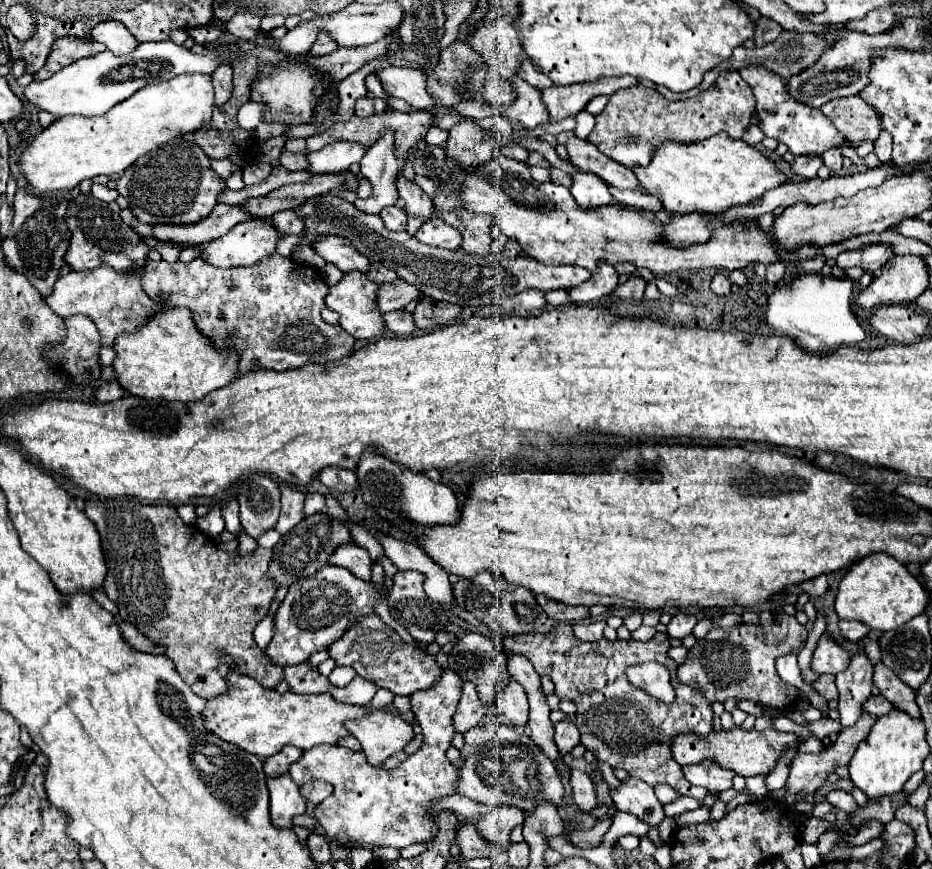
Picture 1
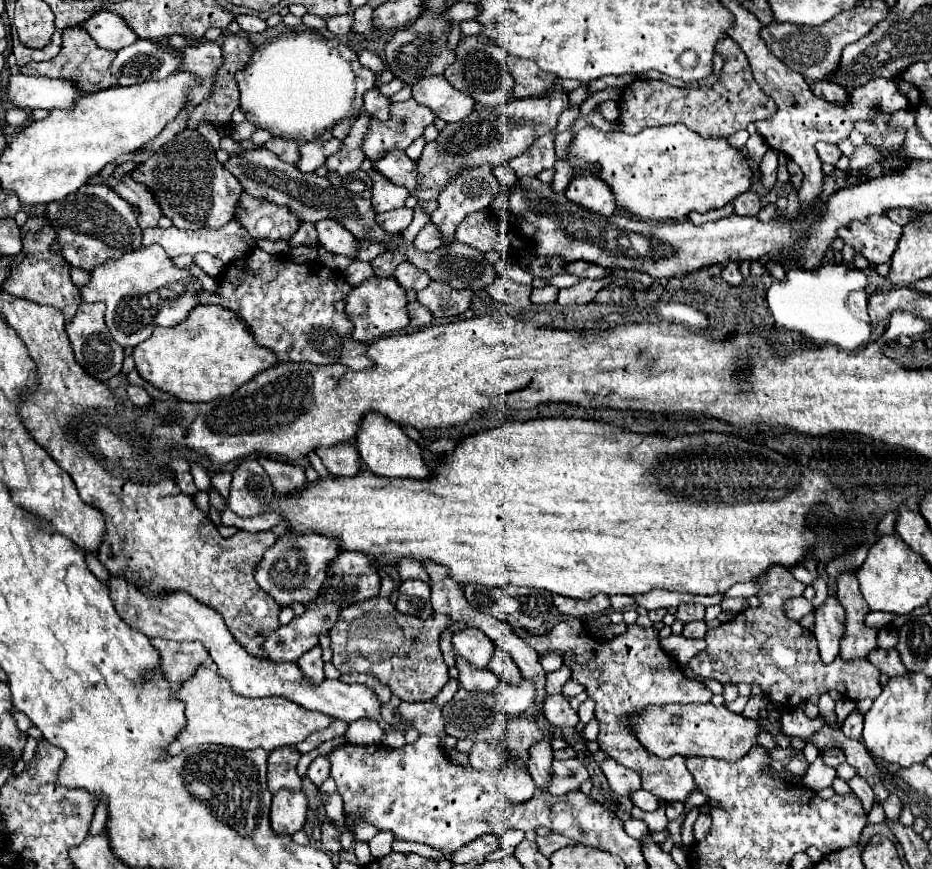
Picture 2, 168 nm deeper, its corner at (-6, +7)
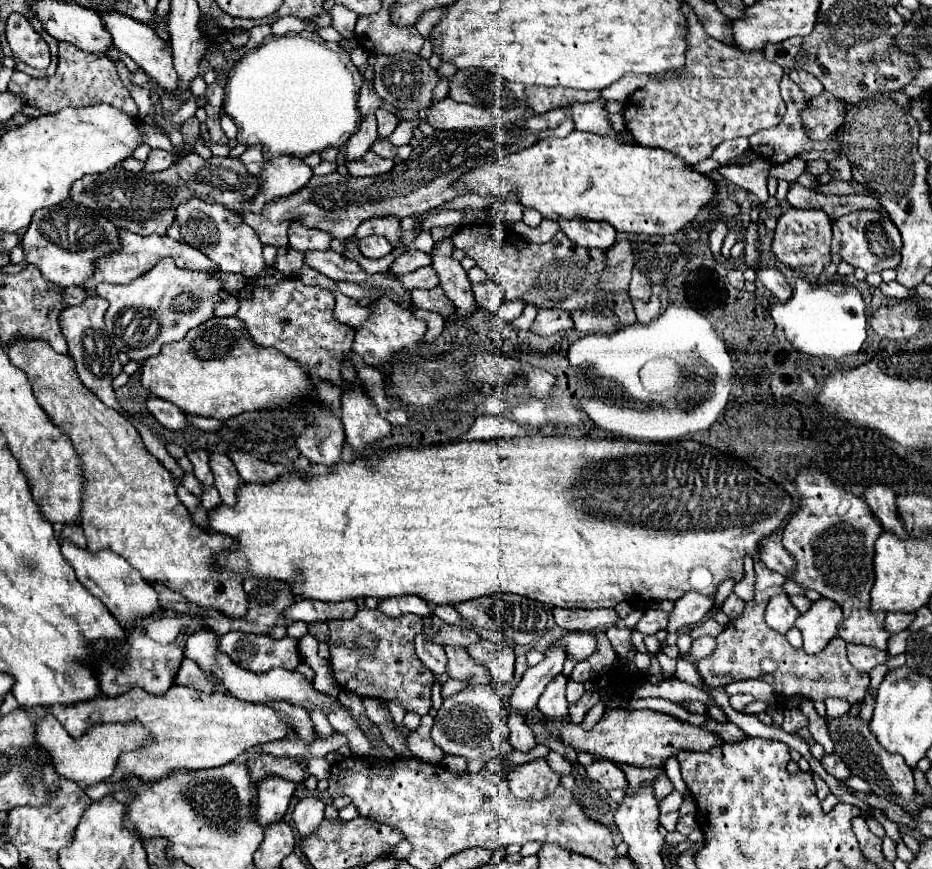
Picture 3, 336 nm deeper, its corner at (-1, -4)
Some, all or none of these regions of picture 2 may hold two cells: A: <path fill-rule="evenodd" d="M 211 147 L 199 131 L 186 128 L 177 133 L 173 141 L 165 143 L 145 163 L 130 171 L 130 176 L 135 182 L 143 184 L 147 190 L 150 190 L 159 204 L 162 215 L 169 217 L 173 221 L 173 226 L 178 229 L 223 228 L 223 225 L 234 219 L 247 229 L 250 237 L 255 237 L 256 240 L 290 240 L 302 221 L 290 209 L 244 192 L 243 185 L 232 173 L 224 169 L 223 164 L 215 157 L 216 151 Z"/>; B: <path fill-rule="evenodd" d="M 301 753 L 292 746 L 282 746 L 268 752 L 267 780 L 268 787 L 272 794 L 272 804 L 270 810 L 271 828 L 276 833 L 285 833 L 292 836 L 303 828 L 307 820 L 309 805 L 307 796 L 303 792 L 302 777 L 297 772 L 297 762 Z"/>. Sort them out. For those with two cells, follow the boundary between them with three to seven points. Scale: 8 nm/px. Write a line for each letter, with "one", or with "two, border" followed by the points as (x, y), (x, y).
A: two, border (244, 193), (238, 198), (233, 218)
B: two, border (300, 789), (282, 787), (272, 794)

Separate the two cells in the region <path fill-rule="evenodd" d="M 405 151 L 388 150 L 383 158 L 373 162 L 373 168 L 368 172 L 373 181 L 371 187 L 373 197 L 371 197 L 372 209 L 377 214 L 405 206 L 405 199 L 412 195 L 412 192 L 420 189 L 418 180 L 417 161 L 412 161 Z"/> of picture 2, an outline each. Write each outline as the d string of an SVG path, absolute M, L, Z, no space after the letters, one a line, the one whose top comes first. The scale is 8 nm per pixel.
M388 150L383 158L373 162L373 168L387 177L394 185L403 187L410 192L420 189L418 180L417 161L412 161L405 151Z
M372 168L368 173L373 181L373 197L370 202L377 214L405 206L405 199L412 195L412 192L388 181L378 169Z

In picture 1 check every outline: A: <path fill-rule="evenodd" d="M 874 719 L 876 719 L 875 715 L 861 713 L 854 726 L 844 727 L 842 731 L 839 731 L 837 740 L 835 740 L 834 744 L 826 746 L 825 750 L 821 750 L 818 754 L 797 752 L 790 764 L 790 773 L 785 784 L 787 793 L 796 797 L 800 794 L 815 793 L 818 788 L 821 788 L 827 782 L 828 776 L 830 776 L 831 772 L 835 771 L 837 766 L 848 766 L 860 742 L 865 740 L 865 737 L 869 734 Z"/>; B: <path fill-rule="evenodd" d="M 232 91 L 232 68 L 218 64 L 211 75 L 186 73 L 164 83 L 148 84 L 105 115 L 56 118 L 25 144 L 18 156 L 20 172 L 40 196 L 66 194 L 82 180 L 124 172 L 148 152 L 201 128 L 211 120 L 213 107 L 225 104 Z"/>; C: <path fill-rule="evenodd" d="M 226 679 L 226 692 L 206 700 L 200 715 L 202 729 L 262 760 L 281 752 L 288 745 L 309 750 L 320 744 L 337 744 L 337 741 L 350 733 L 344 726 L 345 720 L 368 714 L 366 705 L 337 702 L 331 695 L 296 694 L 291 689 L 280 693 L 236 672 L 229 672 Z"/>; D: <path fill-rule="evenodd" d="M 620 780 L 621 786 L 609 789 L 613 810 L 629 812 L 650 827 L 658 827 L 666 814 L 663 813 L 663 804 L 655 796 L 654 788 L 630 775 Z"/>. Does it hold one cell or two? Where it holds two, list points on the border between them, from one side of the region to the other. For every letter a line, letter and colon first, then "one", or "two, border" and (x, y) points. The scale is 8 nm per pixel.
A: one
B: two, border (211, 75), (213, 101), (216, 104)
C: one
D: one

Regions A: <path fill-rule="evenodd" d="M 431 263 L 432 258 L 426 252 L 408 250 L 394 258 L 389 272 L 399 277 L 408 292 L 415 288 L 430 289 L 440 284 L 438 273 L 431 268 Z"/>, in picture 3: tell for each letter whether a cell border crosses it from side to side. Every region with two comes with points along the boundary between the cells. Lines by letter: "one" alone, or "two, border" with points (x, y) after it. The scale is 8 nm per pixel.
A: two, border (430, 265), (422, 265), (398, 276)

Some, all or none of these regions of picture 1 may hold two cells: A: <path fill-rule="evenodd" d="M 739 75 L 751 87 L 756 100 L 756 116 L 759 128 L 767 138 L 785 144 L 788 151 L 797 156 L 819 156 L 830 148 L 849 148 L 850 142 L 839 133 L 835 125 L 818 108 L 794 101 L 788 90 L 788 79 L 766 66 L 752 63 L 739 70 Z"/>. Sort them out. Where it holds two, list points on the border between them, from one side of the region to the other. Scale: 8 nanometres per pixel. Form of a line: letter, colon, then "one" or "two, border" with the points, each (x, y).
A: one

